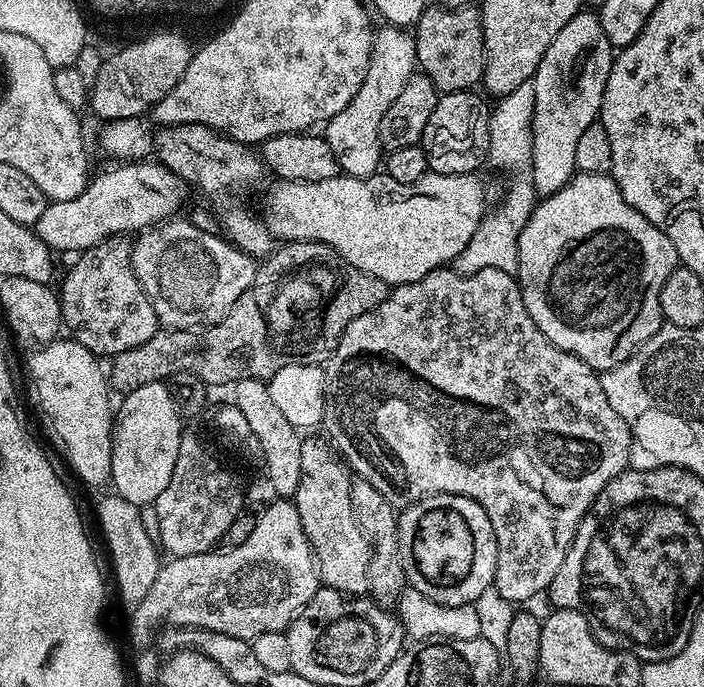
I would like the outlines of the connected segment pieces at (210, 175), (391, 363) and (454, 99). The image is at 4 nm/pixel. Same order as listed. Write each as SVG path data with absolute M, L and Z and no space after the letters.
M170 124L157 129L152 138L155 159L178 174L185 184L195 191L197 188L205 192L212 199L211 211L215 213L223 235L231 244L253 258L267 257L274 248L273 234L263 219L248 209L248 195L252 187L266 176L264 162L257 149L231 140L223 132L216 132L201 124Z
M452 266L435 268L426 274L426 278L418 278L418 282L395 285L385 300L374 306L374 310L354 318L354 322L346 326L338 346L326 361L322 428L349 469L357 477L370 482L370 486L374 486L382 498L393 499L392 480L400 476L409 497L433 496L436 492L445 491L444 480L452 480L451 491L478 502L478 506L486 510L486 518L490 518L496 539L494 586L498 594L502 594L502 598L506 598L513 606L523 605L520 604L523 600L532 600L539 592L540 595L547 593L554 582L554 574L558 574L566 558L582 518L592 508L600 491L632 463L630 426L626 426L622 414L610 406L596 369L574 354L554 346L554 342L550 342L550 338L538 330L534 318L530 318L526 310L526 302L522 302L517 277L501 268L483 268L469 276L463 276Z
M475 91L445 92L426 122L426 130L420 139L420 147L426 154L428 171L438 174L472 174L486 164L490 146L490 126L488 125L489 105L484 105L483 95L475 96Z

